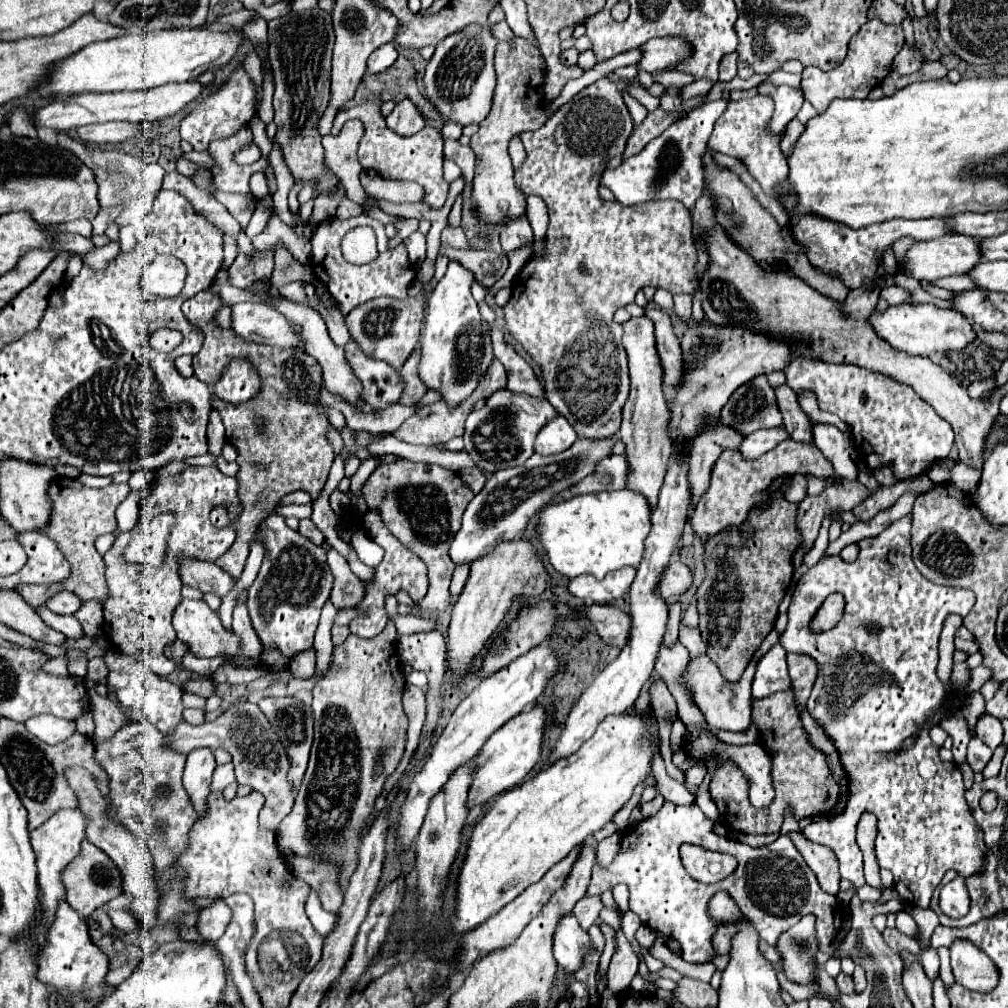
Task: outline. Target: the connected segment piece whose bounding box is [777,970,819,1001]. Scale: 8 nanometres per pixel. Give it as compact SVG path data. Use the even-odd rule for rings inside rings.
M781 970L777 971L777 979L782 990L788 992L795 1001L808 1000L819 991L817 985L798 985L790 981Z

